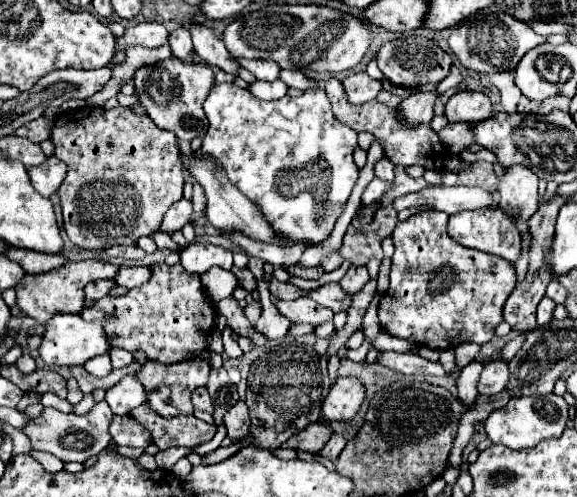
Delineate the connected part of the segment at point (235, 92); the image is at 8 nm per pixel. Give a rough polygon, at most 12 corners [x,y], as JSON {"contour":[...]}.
{"contour":[[319,87],[211,89],[199,153],[281,237],[221,235],[275,267],[321,243],[359,169]]}

